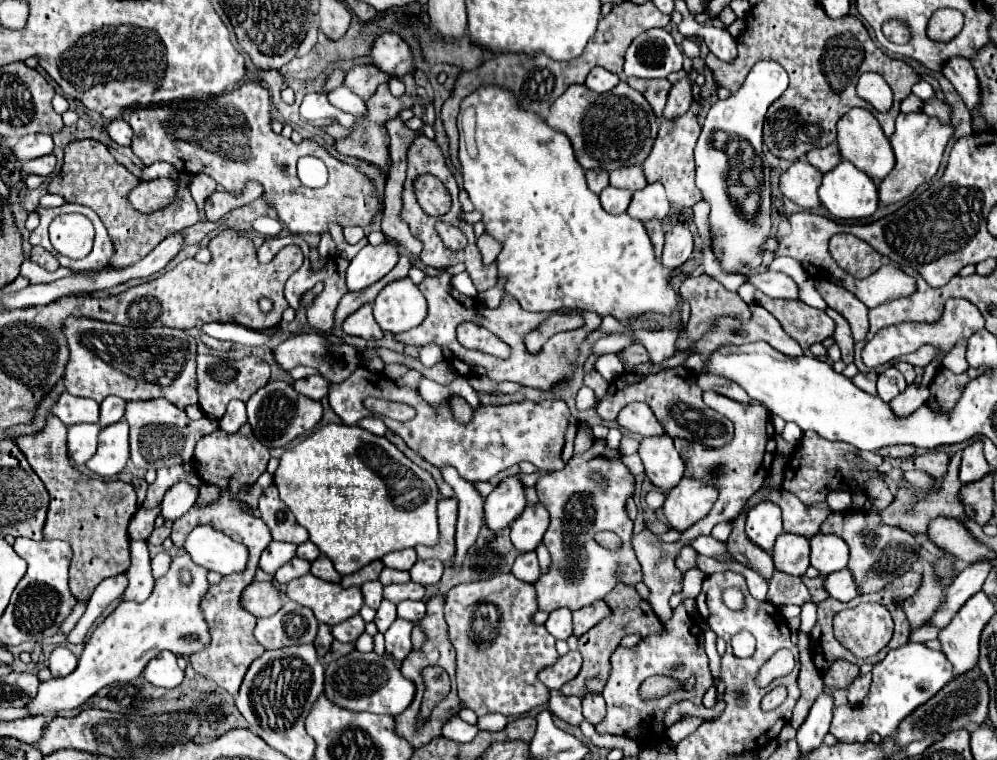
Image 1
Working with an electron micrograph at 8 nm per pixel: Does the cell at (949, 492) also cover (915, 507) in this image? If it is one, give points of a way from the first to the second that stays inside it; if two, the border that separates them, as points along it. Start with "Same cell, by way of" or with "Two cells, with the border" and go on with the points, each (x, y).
Same cell, by way of (933, 505)

